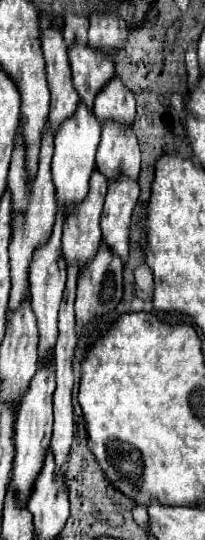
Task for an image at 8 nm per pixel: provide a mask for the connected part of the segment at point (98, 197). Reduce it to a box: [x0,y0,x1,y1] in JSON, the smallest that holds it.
[62,170,108,268]

